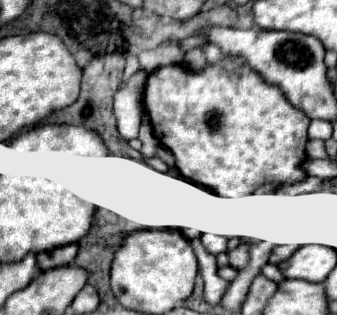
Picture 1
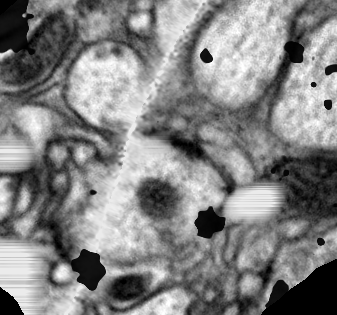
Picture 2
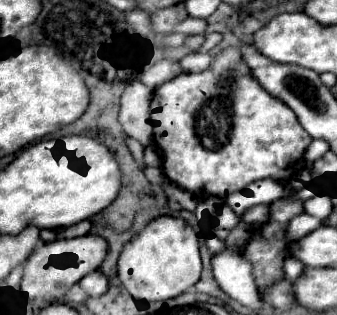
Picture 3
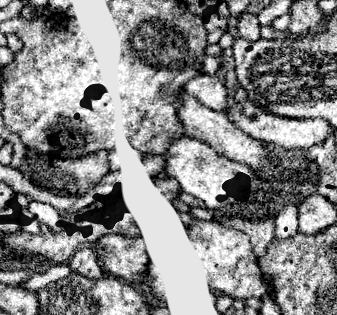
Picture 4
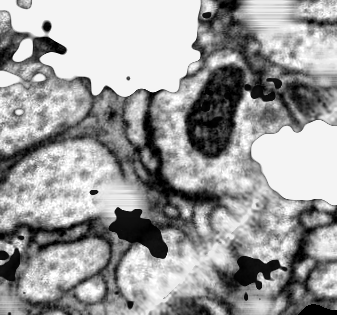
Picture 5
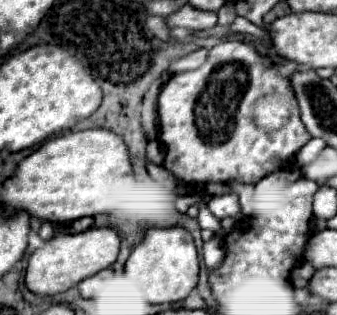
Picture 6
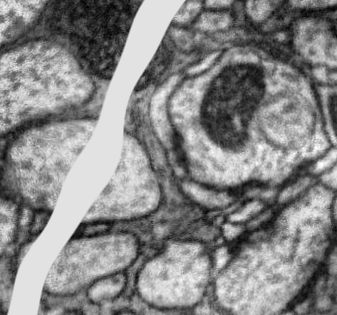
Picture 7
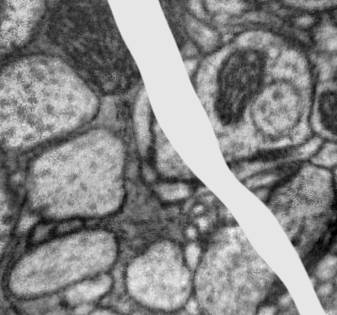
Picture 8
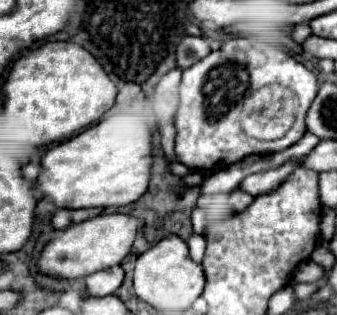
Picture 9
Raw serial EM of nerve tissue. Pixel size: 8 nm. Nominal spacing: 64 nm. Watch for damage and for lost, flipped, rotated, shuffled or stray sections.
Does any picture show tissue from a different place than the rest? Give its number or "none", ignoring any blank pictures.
4

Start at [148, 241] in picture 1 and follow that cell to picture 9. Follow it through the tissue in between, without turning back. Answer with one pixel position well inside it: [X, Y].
[165, 275]

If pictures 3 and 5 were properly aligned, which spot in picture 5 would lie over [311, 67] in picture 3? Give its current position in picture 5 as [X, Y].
[307, 72]

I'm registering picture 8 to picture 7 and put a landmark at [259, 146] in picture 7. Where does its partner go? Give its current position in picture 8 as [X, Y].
[252, 131]

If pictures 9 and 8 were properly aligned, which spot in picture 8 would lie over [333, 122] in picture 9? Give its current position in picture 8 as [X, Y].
[336, 120]

